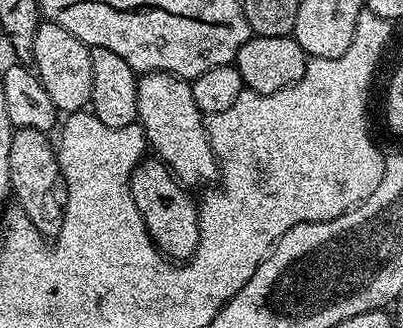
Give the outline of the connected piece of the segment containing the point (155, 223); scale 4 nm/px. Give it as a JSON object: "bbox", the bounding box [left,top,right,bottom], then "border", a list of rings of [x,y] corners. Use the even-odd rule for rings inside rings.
{"bbox":[131,155,199,263],"border":[[[154,155],[148,156],[131,175],[133,203],[137,203],[137,211],[141,211],[151,242],[164,257],[175,263],[190,261],[199,246],[199,207],[196,198],[191,198],[187,193],[190,192],[171,174],[170,167]]]}

